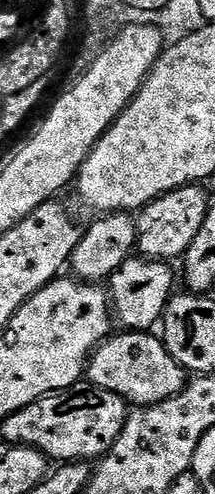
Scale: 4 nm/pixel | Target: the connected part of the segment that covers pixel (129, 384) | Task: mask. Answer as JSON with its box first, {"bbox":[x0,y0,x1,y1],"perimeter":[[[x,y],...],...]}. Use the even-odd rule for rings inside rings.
{"bbox":[85,331,189,407],"perimeter":[[[119,331],[108,337],[91,354],[85,377],[90,384],[121,395],[124,401],[135,407],[164,401],[178,393],[189,380],[187,370],[179,366],[162,340],[151,331]]]}

